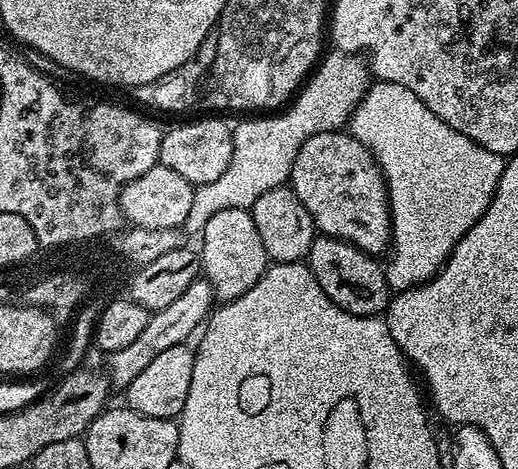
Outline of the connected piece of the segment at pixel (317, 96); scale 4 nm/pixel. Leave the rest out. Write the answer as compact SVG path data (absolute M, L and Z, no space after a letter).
M331 53L321 57L287 108L263 116L248 116L245 122L235 123L230 168L222 172L218 180L210 180L210 184L196 187L194 204L190 204L190 216L186 216L183 224L183 229L189 235L199 235L214 212L222 212L222 208L248 210L254 200L262 196L262 192L285 185L292 177L292 165L294 156L298 156L298 148L302 148L310 136L318 132L340 130L349 125L356 106L368 91L370 67L361 55Z

